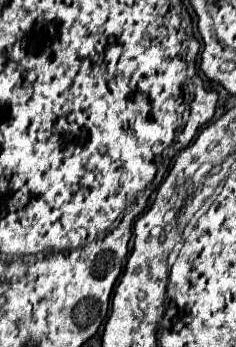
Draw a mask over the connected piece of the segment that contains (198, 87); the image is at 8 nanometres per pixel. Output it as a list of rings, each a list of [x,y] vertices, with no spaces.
[[[192,37],[188,40],[188,52],[187,52],[187,79],[192,83],[192,105],[190,105],[190,119],[186,123],[186,127],[182,129],[182,133],[178,135],[178,139],[174,141],[174,145],[170,147],[170,153],[168,153],[168,159],[172,159],[178,151],[182,151],[184,147],[190,145],[190,141],[194,139],[196,131],[208,123],[214,115],[214,107],[216,107],[216,91],[214,89],[206,89],[204,87],[204,81],[198,77],[196,67],[196,54],[199,52],[199,42]]]

